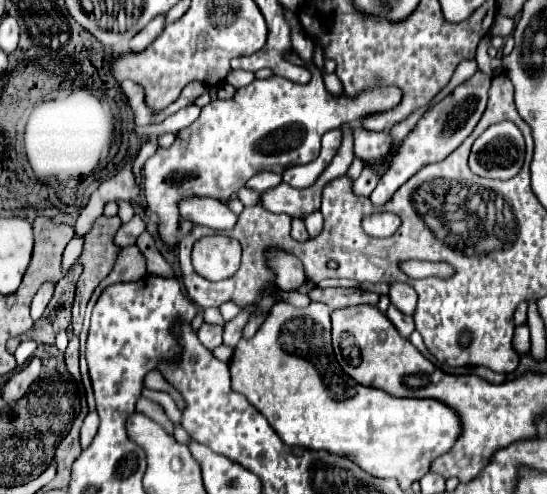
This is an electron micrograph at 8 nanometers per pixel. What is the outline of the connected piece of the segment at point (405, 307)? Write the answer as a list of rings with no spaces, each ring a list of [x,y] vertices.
[[[389,284],[389,300],[391,304],[395,304],[403,314],[413,314],[415,306],[417,306],[417,292],[413,292],[413,288],[409,284]]]

